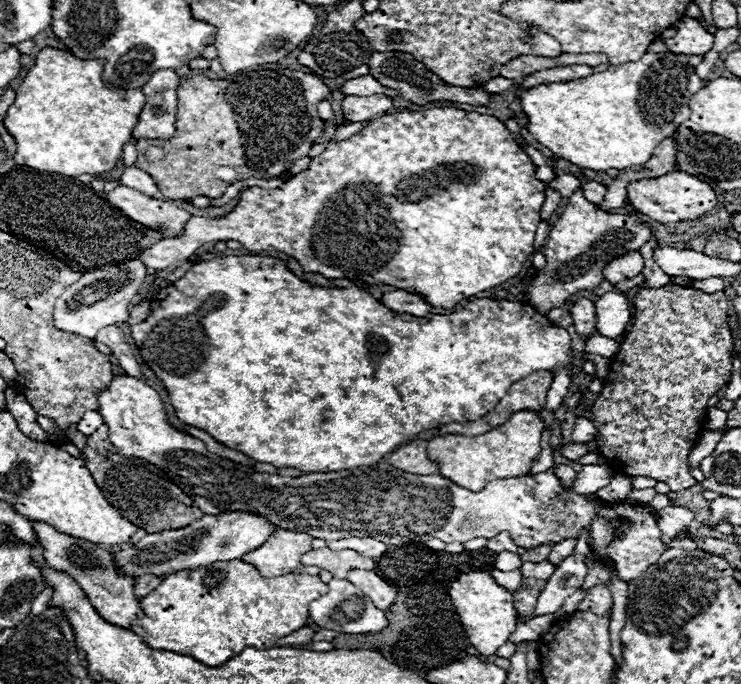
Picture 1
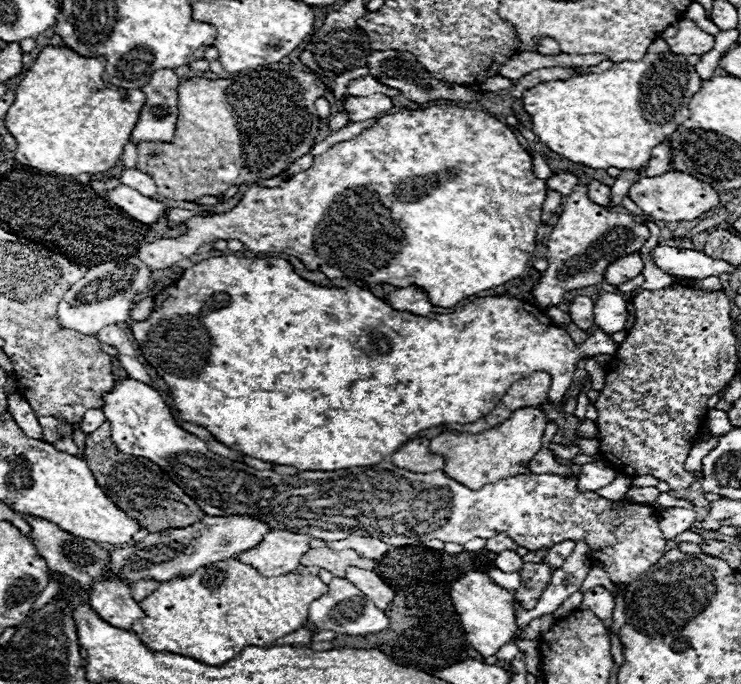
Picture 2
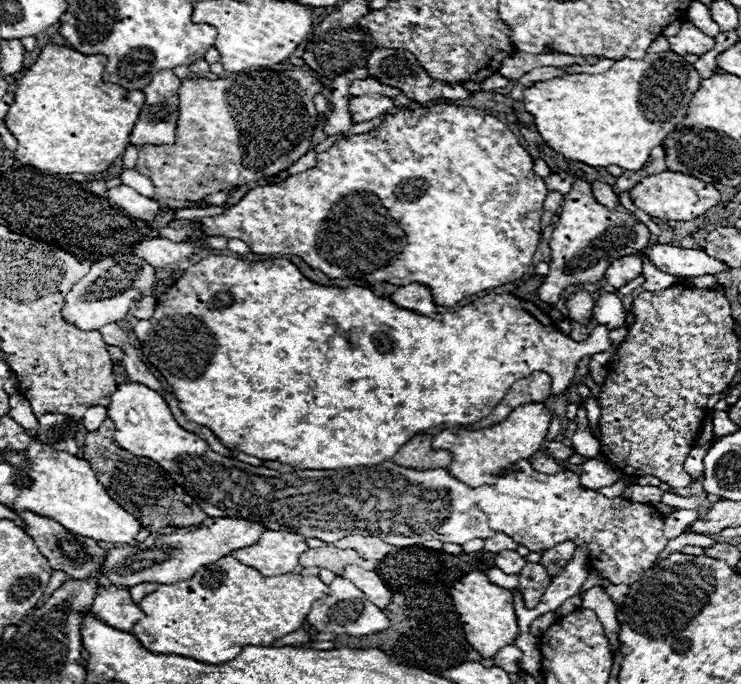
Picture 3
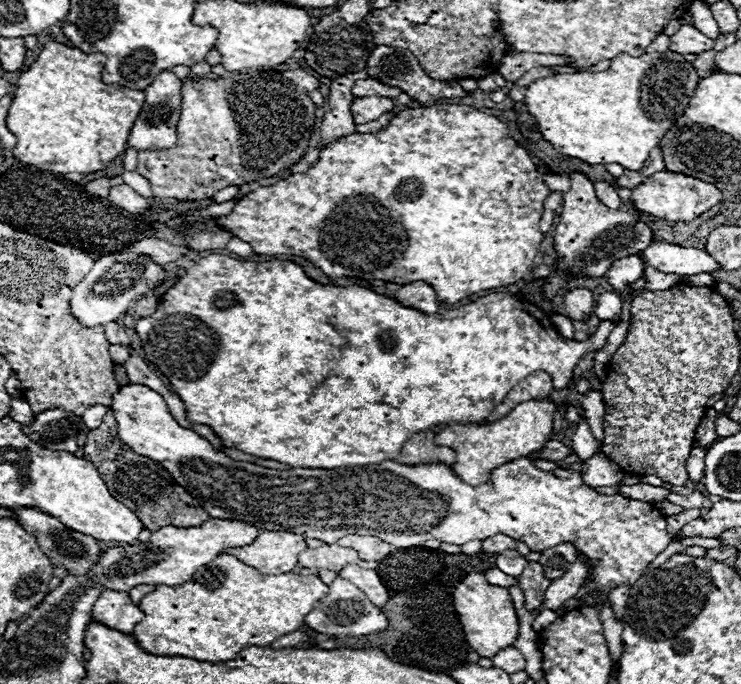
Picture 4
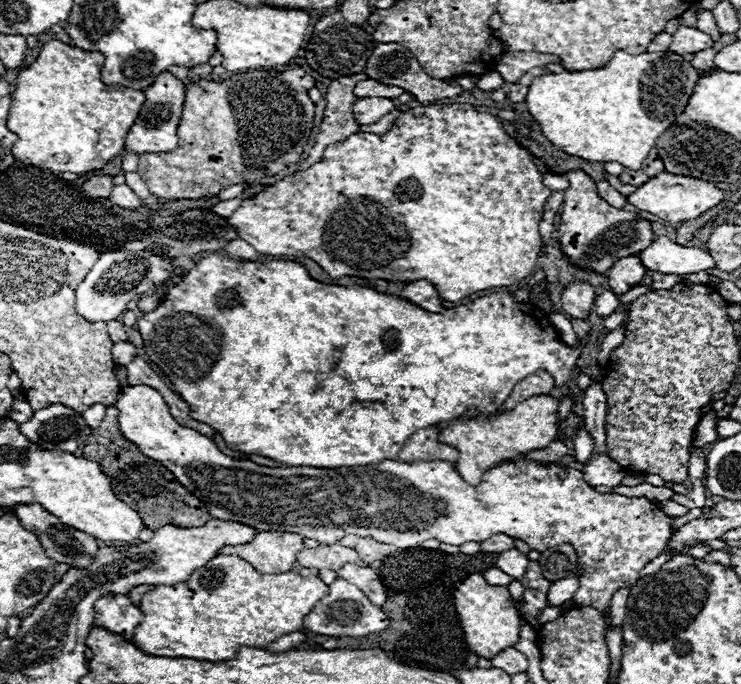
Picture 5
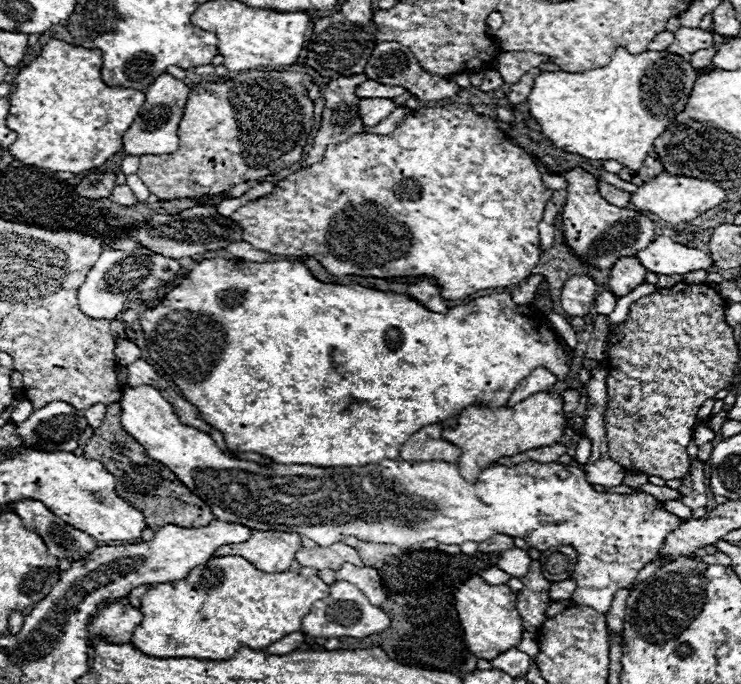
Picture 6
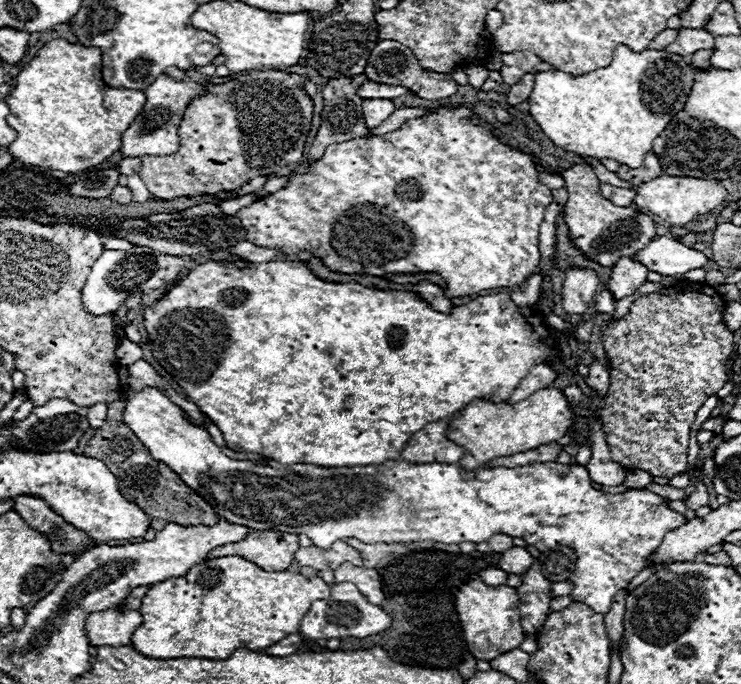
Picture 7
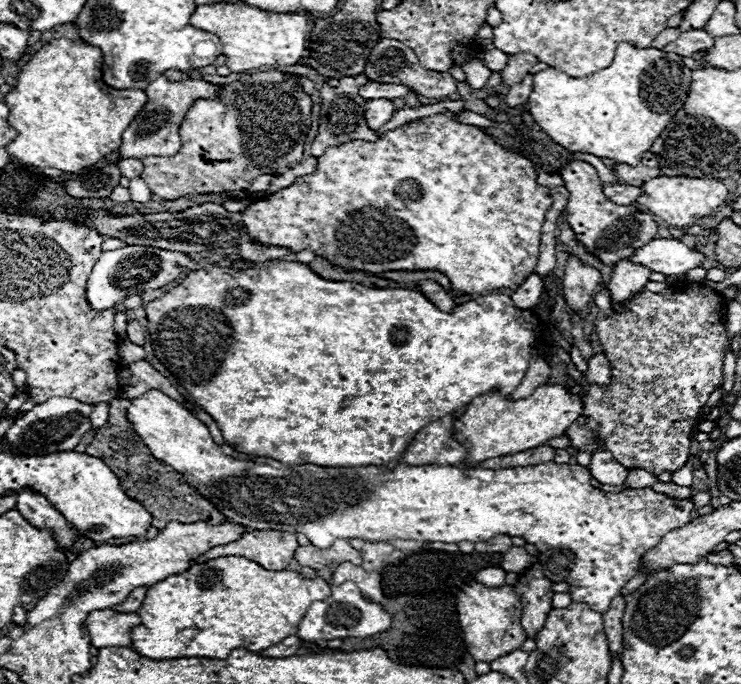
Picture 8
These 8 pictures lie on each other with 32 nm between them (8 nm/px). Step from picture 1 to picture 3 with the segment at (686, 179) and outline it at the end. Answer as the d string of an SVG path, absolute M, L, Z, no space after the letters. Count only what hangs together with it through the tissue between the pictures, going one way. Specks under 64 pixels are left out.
M660 172L654 176L648 176L644 180L640 180L640 184L636 184L632 190L632 202L644 210L646 214L660 218L660 220L670 220L670 222L688 222L698 218L700 214L704 214L706 210L710 210L712 206L716 206L720 202L720 192L712 186L706 184L698 178L692 178L688 174L680 174L680 172Z

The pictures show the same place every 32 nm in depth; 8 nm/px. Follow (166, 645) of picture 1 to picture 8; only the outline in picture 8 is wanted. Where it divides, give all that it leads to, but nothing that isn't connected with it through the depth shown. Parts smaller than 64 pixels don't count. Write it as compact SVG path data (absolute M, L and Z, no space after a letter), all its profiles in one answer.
M242 556L214 558L148 588L138 610L140 626L132 628L132 648L150 660L188 656L224 660L236 648L266 650L294 636L310 604L330 594L330 584L318 576L306 580L300 572L264 570Z

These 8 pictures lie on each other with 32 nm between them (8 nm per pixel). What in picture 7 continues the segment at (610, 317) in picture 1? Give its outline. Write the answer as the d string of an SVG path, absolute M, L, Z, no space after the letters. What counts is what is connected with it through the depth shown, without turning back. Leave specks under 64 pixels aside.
M602 290L596 294L594 298L594 306L598 312L606 312L606 314L612 314L614 312L614 298L608 290Z

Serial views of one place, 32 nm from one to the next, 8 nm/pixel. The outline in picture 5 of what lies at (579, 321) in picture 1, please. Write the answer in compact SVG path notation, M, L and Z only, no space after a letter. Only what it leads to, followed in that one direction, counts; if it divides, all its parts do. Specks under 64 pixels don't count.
M570 282L562 290L562 308L572 318L588 318L594 304L594 286L588 282Z

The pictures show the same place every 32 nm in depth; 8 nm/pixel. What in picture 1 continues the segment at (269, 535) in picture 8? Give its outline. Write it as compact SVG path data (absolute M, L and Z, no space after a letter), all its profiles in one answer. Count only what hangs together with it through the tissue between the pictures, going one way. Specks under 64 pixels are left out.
M276 530L264 546L244 554L244 562L256 566L262 576L284 576L300 568L300 558L312 548L312 536L290 530Z

